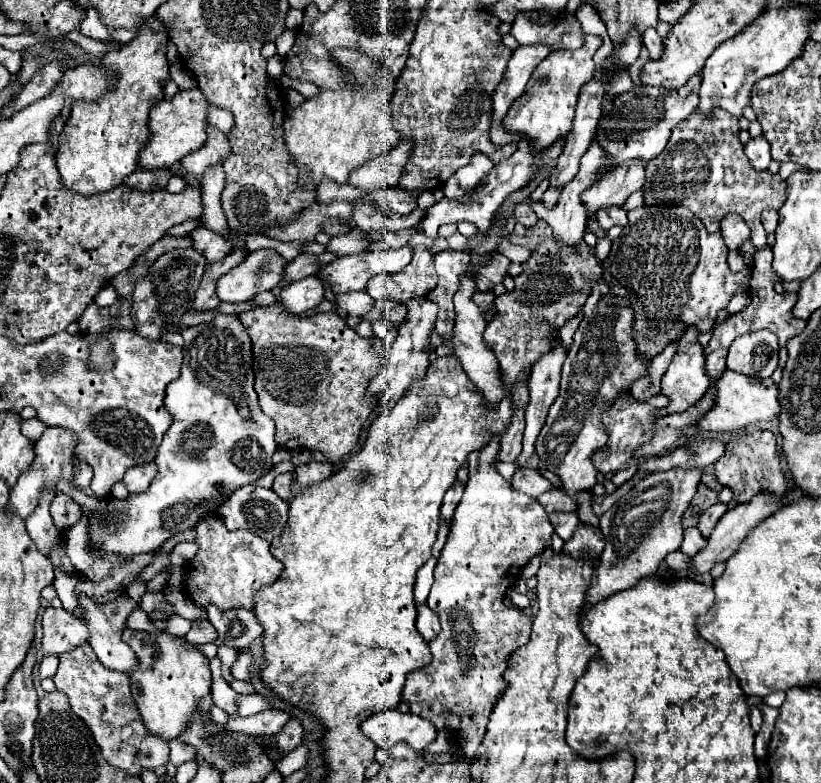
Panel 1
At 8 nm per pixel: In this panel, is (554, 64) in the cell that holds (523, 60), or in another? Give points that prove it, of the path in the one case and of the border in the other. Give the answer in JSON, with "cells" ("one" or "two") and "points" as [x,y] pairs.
{"cells":"two","points":[[537,67],[537,65],[541,63]]}

